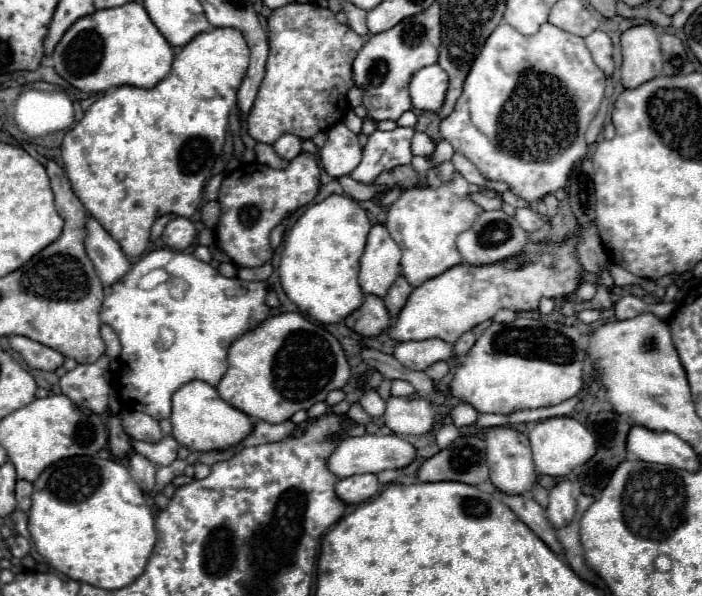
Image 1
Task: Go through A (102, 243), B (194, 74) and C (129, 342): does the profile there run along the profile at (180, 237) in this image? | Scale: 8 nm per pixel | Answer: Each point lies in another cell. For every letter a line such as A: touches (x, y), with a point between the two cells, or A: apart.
A: apart
B: touches (182, 216)
C: touches (173, 248)

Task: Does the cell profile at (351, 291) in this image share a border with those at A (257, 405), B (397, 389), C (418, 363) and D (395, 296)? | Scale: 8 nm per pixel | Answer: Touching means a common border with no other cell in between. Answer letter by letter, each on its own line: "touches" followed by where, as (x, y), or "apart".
A: touches (311, 319)
B: apart
C: apart
D: apart

